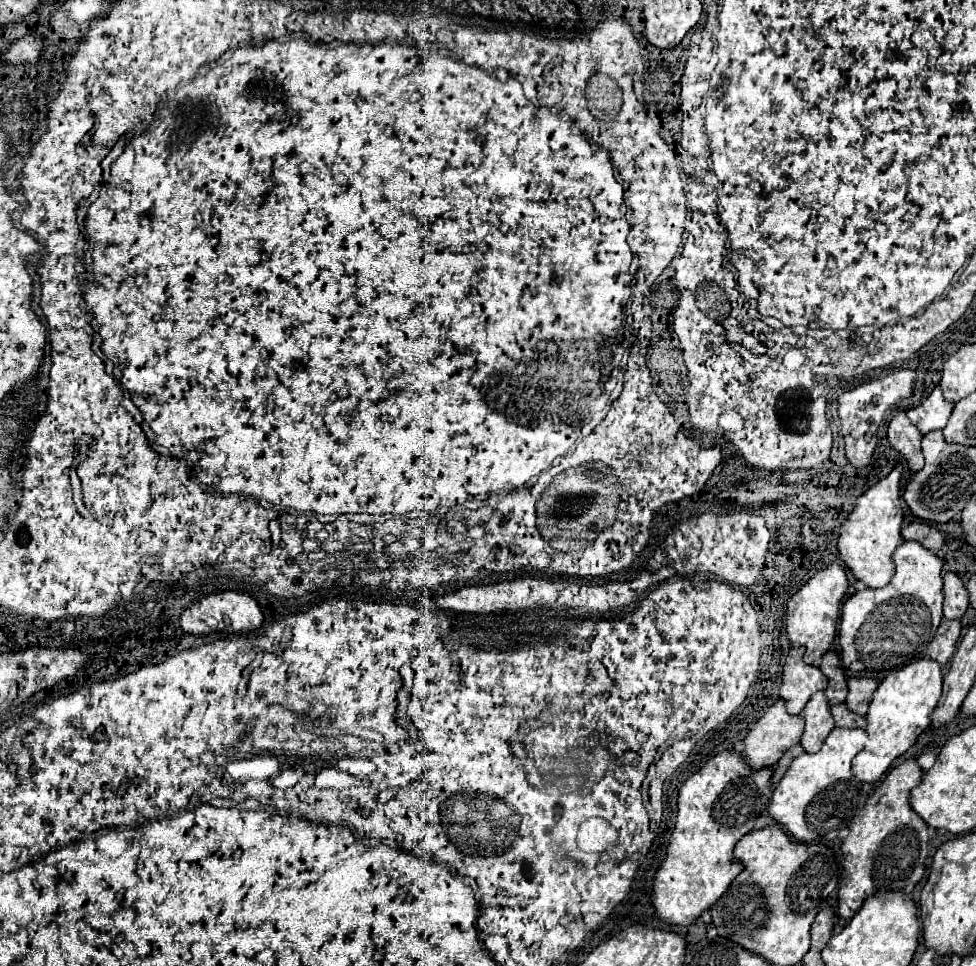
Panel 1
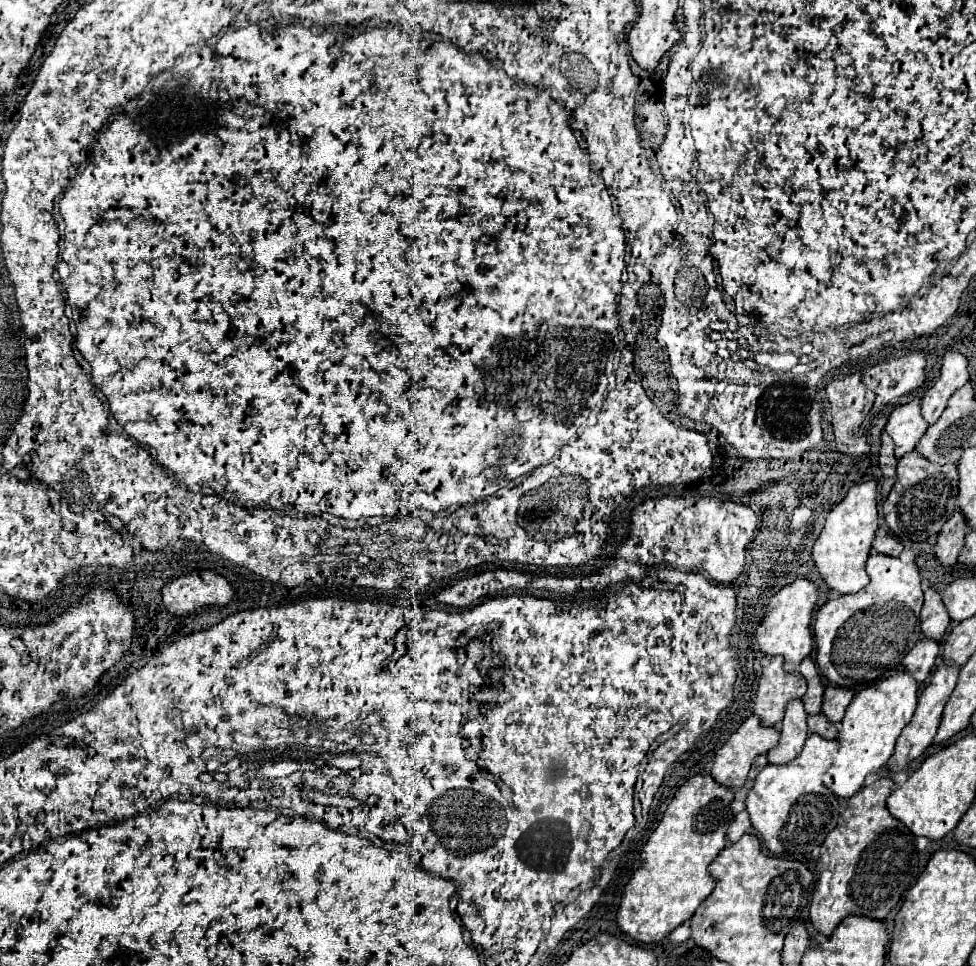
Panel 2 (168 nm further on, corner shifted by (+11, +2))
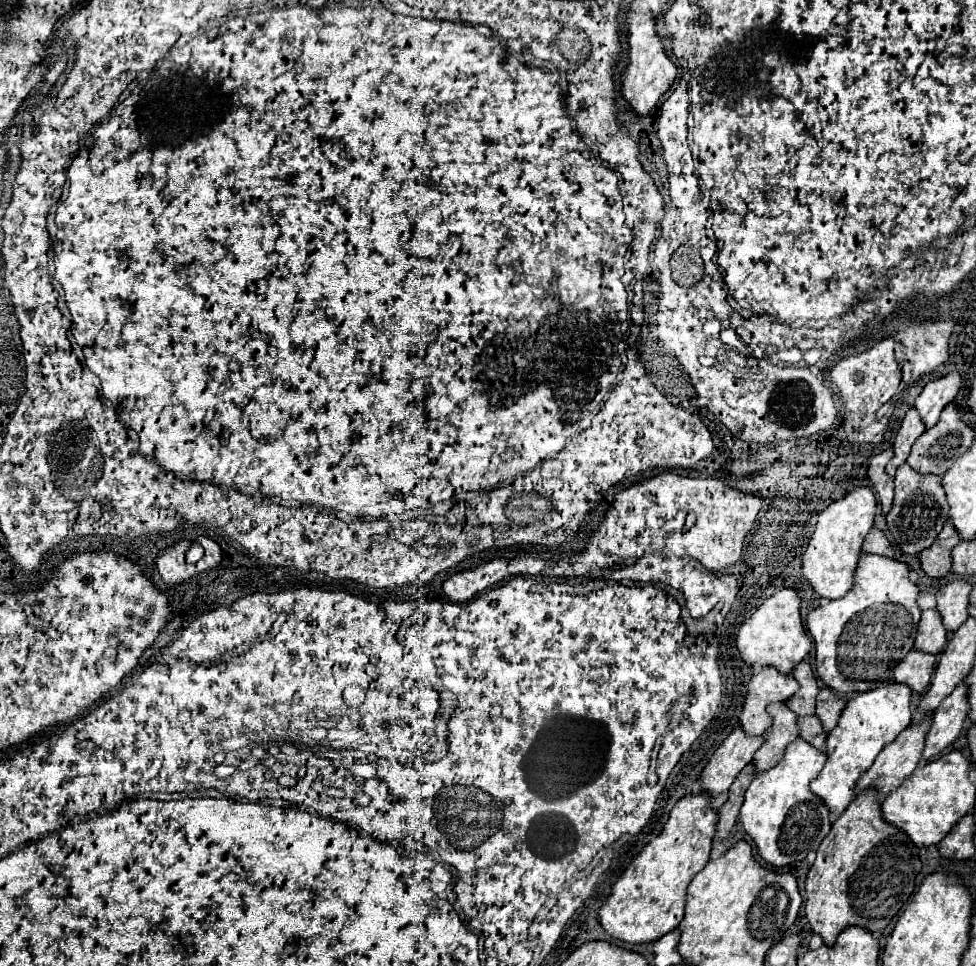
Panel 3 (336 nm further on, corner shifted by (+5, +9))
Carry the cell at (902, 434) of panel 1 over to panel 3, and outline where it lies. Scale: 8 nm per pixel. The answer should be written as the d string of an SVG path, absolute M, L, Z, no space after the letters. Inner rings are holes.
M886 449L878 455L874 455L868 465L868 479L874 487L874 491L878 493L878 499L882 505L882 515L888 515L888 511L892 507L892 497L894 497L894 479L890 475L886 475L886 471L884 471L884 467L892 459L892 455L894 455L892 449Z

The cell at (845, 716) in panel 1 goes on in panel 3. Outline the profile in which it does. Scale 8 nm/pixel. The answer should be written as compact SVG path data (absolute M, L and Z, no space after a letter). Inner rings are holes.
M808 715L808 717L798 717L798 731L800 737L812 745L816 745L818 751L824 749L824 741L826 741L826 731L822 729L820 721L816 715Z

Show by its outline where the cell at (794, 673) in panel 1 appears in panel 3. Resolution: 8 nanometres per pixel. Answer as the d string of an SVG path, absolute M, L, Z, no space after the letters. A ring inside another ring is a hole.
M774 667L758 669L748 683L748 693L738 717L742 731L748 735L764 735L772 725L766 707L770 703L786 701L798 691L798 687L800 685L792 675L782 675Z

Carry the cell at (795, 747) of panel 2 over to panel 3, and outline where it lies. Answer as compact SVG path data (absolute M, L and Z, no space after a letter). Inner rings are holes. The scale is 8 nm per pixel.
M774 703L766 711L772 717L772 727L764 735L762 747L756 751L752 765L754 765L754 775L772 769L780 759L784 749L798 739L798 727L796 727L796 713L792 713L786 705Z

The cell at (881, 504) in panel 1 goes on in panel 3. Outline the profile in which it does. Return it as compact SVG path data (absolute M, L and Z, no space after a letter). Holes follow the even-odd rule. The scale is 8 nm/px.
M858 487L844 499L830 503L818 517L816 531L802 555L802 577L810 583L816 595L824 599L844 597L854 581L854 571L860 557L860 547L864 537L874 525L876 499L870 487Z

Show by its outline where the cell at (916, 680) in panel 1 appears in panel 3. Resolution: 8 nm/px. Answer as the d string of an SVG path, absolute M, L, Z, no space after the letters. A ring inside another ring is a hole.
M884 685L850 699L842 711L838 725L826 737L826 765L812 781L810 791L826 801L832 813L842 813L854 799L854 785L858 777L870 769L876 755L910 725L910 697L908 685Z

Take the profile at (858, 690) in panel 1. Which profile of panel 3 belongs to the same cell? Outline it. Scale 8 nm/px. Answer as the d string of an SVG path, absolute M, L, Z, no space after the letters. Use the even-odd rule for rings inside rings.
M822 687L816 697L816 717L822 721L824 731L832 731L840 719L840 713L844 709L846 701L842 701L832 689Z

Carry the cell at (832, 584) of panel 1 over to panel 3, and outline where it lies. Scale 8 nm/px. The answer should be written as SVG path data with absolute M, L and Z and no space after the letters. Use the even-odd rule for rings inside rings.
M780 589L768 597L750 619L742 623L736 635L736 649L746 665L772 665L780 673L788 675L810 653L812 639L804 631L800 619L800 595L796 589Z

